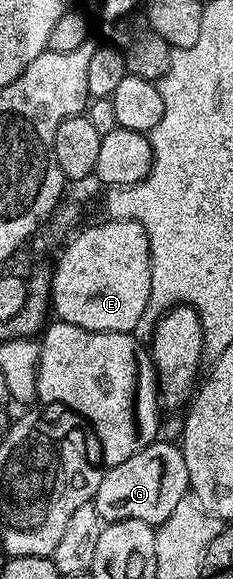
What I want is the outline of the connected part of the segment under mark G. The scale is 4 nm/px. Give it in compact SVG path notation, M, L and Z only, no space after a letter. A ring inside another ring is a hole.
M157 441L151 443L149 447L143 447L138 453L134 453L134 457L126 457L126 461L107 468L101 474L94 506L104 523L133 519L134 521L146 521L151 527L157 528L170 517L178 501L182 500L183 495L189 491L186 460L181 448L174 443Z

